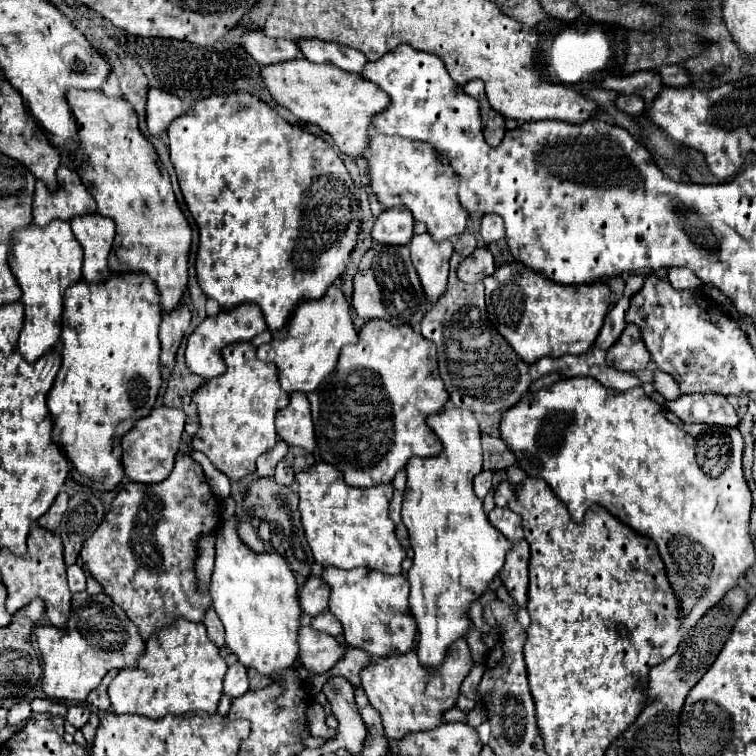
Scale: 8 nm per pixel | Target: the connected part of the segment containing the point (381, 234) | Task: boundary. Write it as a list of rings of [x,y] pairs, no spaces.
[[[403,206],[381,212],[373,224],[371,238],[385,246],[405,246],[413,236],[413,214]]]

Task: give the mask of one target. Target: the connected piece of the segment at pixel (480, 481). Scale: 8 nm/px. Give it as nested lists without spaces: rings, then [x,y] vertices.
[[[483,470],[479,476],[475,476],[475,492],[479,498],[485,498],[491,488],[493,488],[493,472],[491,470]]]

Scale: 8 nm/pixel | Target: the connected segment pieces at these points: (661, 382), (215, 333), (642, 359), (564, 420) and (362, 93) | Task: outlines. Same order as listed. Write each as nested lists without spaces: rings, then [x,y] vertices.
[[[653,370],[653,378],[655,378],[655,388],[659,394],[663,394],[667,400],[677,400],[681,396],[681,390],[675,382],[673,376],[661,372],[661,370]]]
[[[241,304],[237,308],[231,310],[221,310],[217,316],[209,316],[205,318],[197,330],[189,336],[187,340],[187,350],[185,350],[185,360],[187,366],[193,374],[199,374],[203,380],[211,380],[219,374],[223,374],[223,358],[221,358],[221,350],[227,344],[235,344],[235,342],[251,342],[257,334],[261,334],[263,330],[267,330],[265,326],[265,318],[261,314],[261,308],[257,304]]]
[[[629,324],[621,338],[607,350],[607,366],[621,372],[645,370],[651,362],[651,354],[645,350],[641,332],[635,324]]]
[[[563,378],[555,382],[549,388],[541,388],[537,392],[527,392],[515,406],[511,406],[507,412],[503,412],[501,424],[499,424],[499,436],[509,446],[509,450],[517,458],[517,466],[525,472],[527,478],[543,478],[551,490],[557,494],[557,498],[567,506],[571,518],[581,522],[590,504],[605,506],[617,520],[631,526],[635,532],[641,532],[655,540],[661,558],[667,568],[669,582],[681,600],[681,612],[687,616],[685,630],[697,624],[697,620],[709,610],[709,606],[715,606],[727,590],[731,590],[737,584],[737,578],[745,574],[745,570],[755,562],[755,550],[753,542],[749,538],[749,512],[751,512],[751,492],[747,486],[747,480],[743,476],[741,468],[741,452],[743,452],[743,438],[737,428],[725,428],[725,426],[709,426],[709,424],[685,424],[677,420],[675,416],[669,416],[655,400],[651,400],[643,388],[633,388],[627,392],[619,392],[615,388],[603,386],[595,378]]]
[[[309,60],[273,64],[263,68],[261,76],[267,90],[281,106],[291,110],[299,120],[317,124],[333,138],[343,154],[351,158],[365,156],[371,138],[369,126],[389,104],[389,96],[377,84],[359,74],[345,74],[343,70],[337,70],[337,66],[321,66]]]

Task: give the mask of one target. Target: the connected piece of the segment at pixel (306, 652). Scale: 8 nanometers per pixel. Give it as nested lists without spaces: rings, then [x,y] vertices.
[[[303,626],[299,632],[299,660],[311,674],[329,672],[343,656],[345,646],[329,634],[319,634],[311,626]]]

